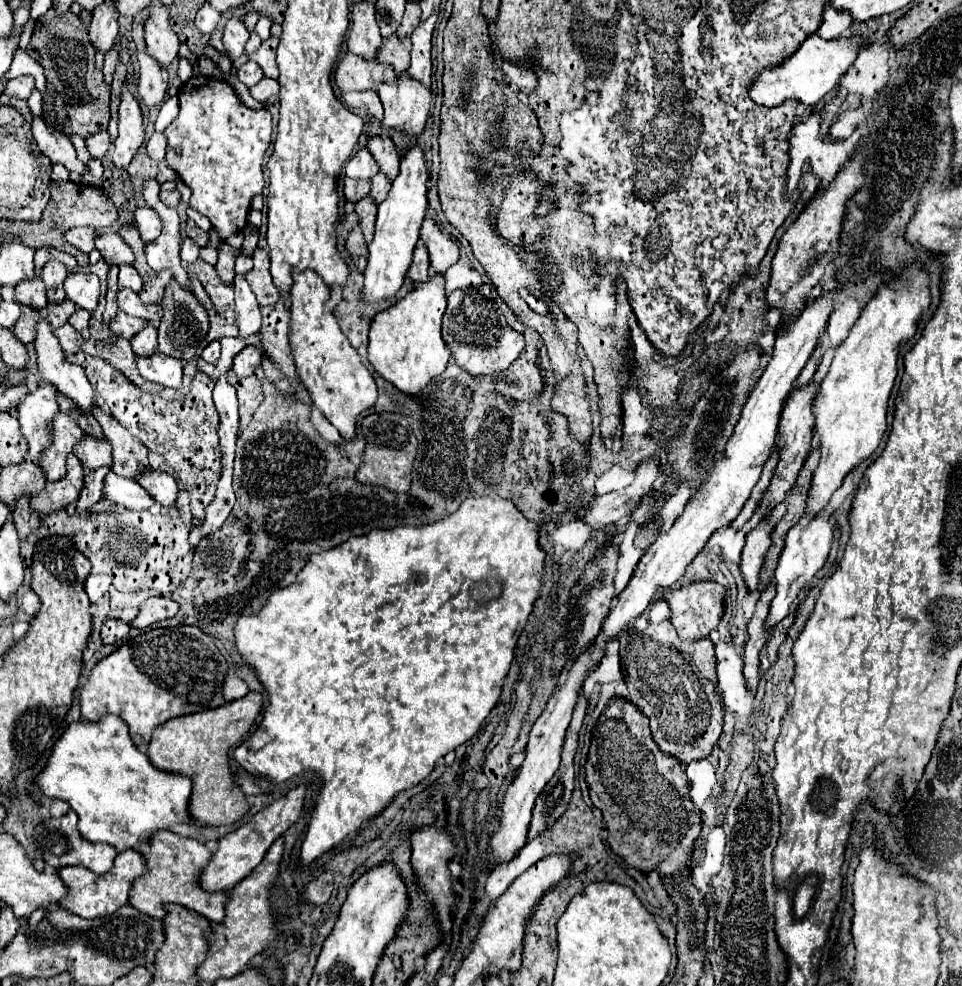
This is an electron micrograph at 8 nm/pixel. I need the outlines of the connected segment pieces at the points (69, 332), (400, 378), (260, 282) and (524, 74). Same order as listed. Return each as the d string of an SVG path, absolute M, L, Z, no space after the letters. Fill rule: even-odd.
M62 325L62 327L54 329L54 335L58 337L64 353L76 353L84 343L80 333L76 333L76 329L72 329L72 325Z
M434 275L426 283L418 283L416 289L410 291L404 299L372 319L368 361L380 377L390 381L400 393L408 397L418 397L428 381L432 381L446 369L450 349L446 347L440 333L444 309L444 279L442 275Z
M256 249L252 259L254 259L254 269L246 273L246 281L250 283L260 305L272 305L280 299L280 293L270 275L270 257L264 249Z
M504 61L502 65L500 65L500 69L504 71L504 75L508 77L508 81L514 85L514 87L518 87L518 91L520 93L524 93L524 95L528 95L530 91L534 91L534 87L536 87L536 75L532 73L532 69L520 69L518 65L514 65L514 63L510 63L510 61Z

